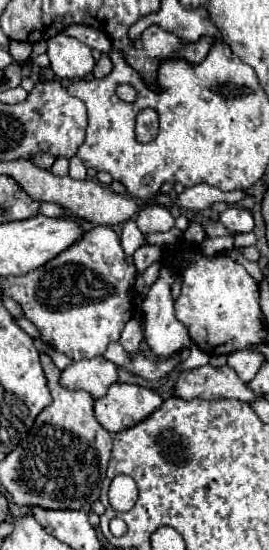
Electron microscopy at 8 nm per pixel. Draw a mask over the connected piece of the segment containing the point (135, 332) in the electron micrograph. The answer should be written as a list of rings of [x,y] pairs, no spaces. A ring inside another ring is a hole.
[[[130,319],[130,323],[124,327],[122,337],[120,337],[120,343],[130,353],[138,351],[138,345],[142,343],[142,329],[140,329],[140,323],[136,319]]]

